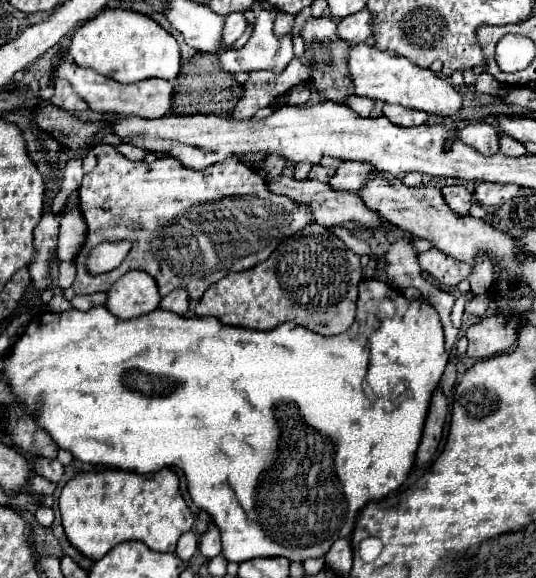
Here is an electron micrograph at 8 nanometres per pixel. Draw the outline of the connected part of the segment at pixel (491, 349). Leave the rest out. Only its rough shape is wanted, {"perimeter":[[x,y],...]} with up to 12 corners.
{"perimeter":[[484,317],[466,333],[468,357],[488,359],[510,349],[518,323]]}

